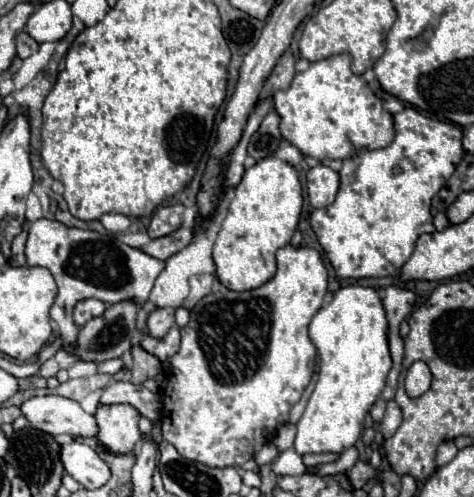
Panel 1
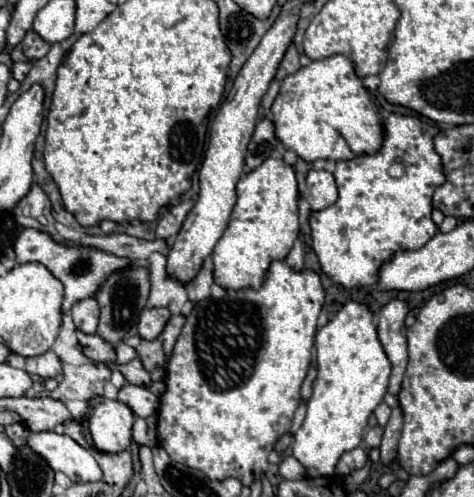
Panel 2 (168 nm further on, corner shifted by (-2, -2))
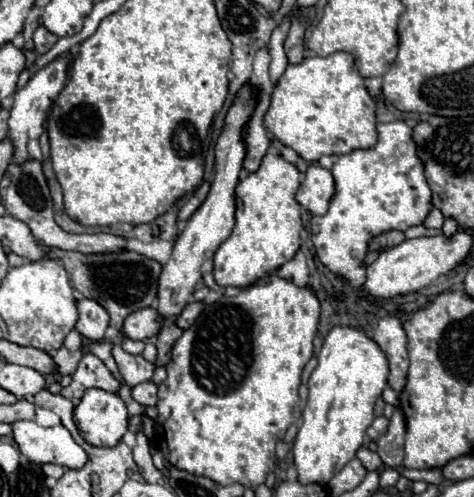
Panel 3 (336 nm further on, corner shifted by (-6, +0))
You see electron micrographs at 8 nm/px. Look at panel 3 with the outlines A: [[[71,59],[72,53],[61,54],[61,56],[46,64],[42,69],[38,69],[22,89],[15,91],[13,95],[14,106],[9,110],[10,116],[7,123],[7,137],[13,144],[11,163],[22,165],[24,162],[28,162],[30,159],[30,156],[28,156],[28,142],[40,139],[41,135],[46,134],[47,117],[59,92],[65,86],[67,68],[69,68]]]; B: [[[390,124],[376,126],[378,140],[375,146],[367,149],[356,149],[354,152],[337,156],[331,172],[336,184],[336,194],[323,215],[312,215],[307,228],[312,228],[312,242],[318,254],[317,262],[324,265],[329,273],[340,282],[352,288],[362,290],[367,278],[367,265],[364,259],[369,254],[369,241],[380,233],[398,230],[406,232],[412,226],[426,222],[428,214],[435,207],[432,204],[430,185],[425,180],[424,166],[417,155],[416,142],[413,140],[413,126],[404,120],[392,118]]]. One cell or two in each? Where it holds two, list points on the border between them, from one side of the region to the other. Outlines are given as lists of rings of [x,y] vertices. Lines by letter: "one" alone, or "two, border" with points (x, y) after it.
A: one
B: one

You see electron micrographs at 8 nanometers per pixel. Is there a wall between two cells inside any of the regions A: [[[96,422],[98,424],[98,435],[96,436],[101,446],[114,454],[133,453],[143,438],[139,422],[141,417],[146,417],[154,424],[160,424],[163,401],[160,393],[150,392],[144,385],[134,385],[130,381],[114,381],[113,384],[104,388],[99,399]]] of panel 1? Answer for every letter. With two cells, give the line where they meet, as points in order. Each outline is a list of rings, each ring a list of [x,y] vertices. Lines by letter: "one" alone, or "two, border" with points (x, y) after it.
A: two, border (99, 405), (129, 403), (141, 416)

